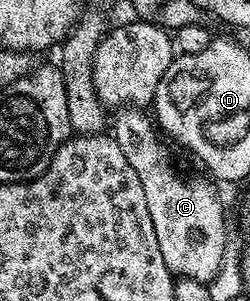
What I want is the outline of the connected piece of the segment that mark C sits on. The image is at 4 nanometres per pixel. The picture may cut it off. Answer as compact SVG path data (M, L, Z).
M140 107L120 108L114 114L117 116L111 119L113 140L119 145L123 157L131 161L131 169L139 173L143 193L147 193L151 225L155 225L155 237L159 237L159 250L163 252L163 261L167 261L167 269L174 277L194 279L208 285L215 273L219 273L225 256L225 207L212 182L193 179L188 183L173 172L164 145L157 143L158 128L145 114Z

